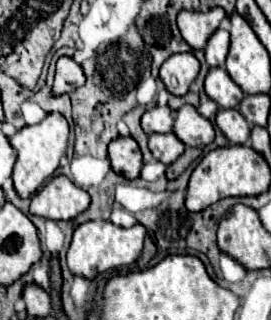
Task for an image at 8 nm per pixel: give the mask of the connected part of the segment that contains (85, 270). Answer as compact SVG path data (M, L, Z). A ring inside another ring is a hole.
M111 221L83 223L75 229L71 247L67 251L69 271L73 275L85 277L85 279L95 279L97 273L105 273L105 271L121 267L121 265L131 265L141 255L143 237L145 237L145 227L141 227L141 225L135 225L131 229L123 229L123 227L113 225Z

